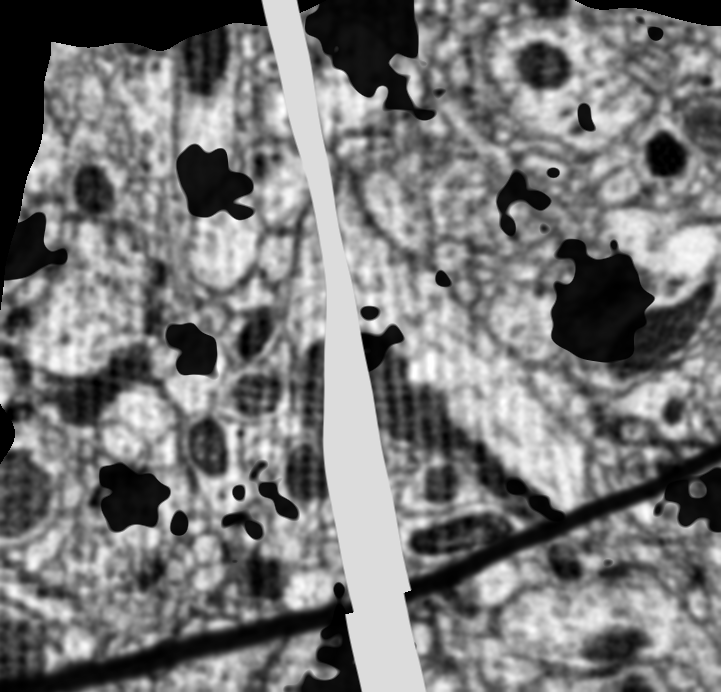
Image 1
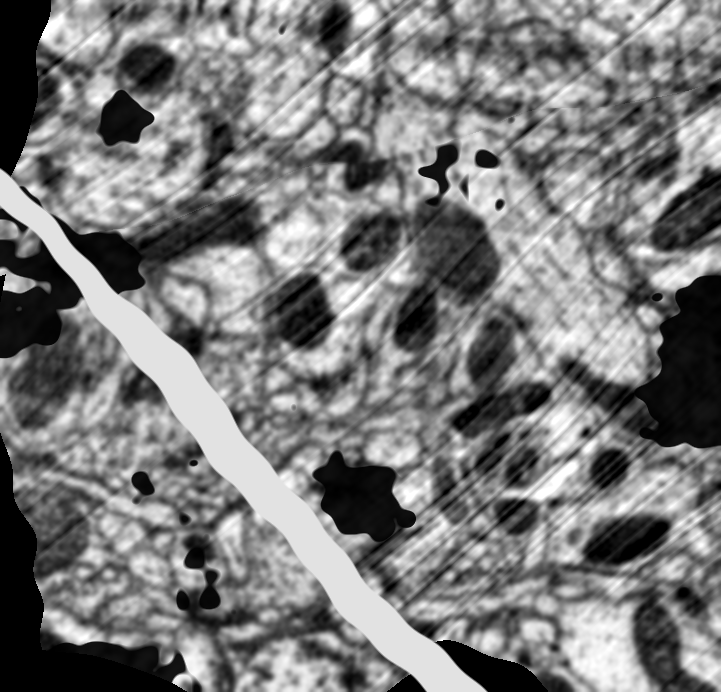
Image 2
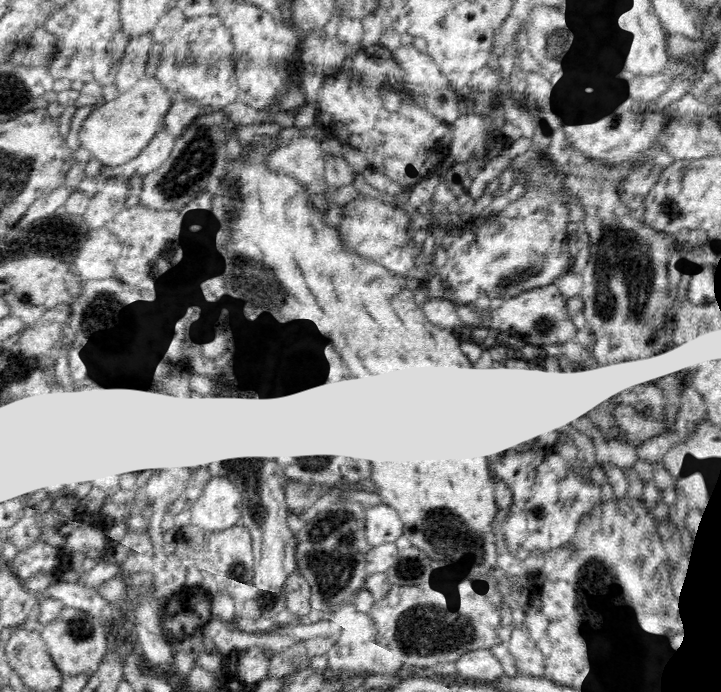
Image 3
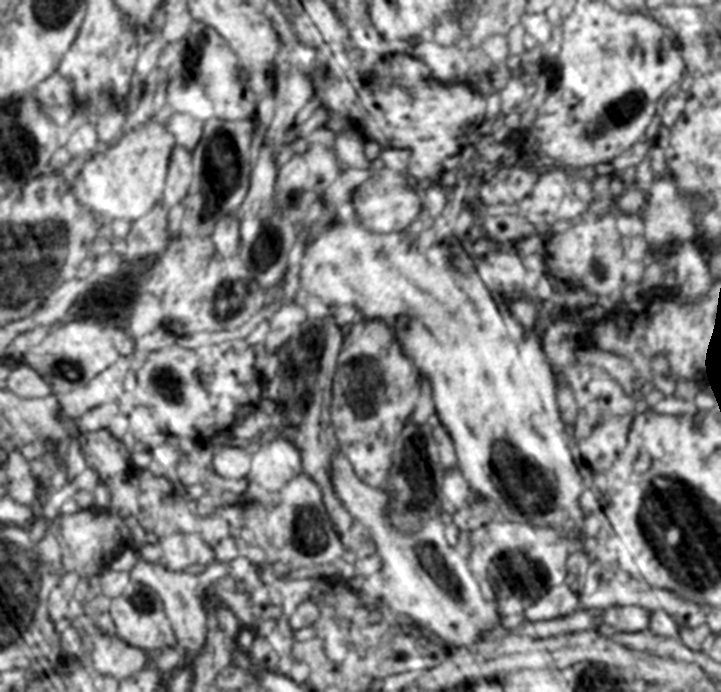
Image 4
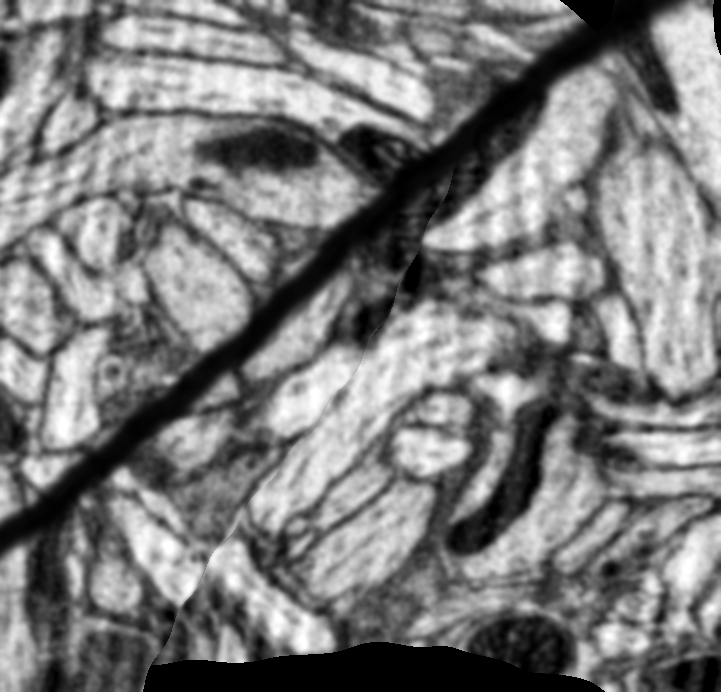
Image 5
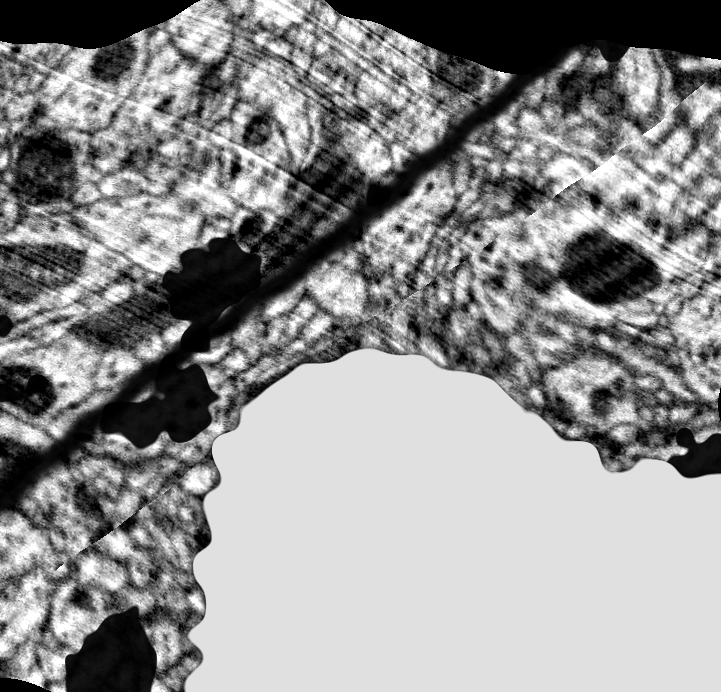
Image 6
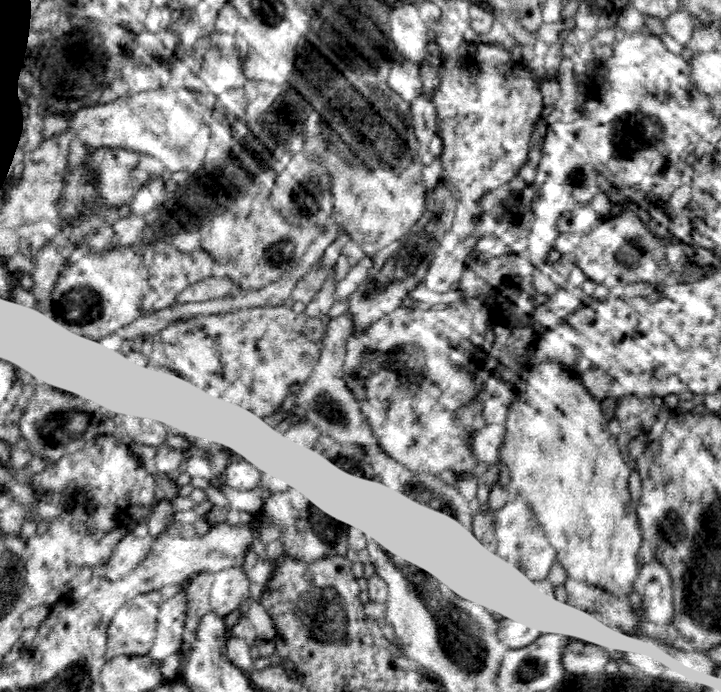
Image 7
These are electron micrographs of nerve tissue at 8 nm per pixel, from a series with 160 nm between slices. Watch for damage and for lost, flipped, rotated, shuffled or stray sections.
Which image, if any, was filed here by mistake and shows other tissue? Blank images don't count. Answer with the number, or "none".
5

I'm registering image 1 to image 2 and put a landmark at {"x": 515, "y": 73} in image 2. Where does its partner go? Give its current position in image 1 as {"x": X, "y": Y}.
{"x": 463, "y": 195}

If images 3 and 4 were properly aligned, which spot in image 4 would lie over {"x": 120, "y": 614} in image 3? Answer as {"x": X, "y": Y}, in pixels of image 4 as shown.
{"x": 169, "y": 582}

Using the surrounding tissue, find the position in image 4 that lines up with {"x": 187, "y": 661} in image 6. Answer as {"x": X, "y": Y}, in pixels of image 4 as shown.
{"x": 244, "y": 609}

